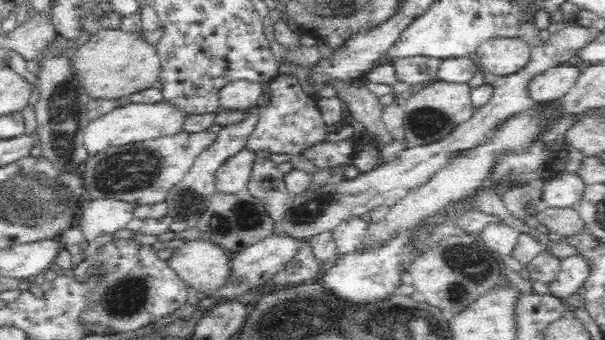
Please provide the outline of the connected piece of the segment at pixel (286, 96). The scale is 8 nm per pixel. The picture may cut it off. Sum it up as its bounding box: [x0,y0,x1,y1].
[246,74,326,155]

